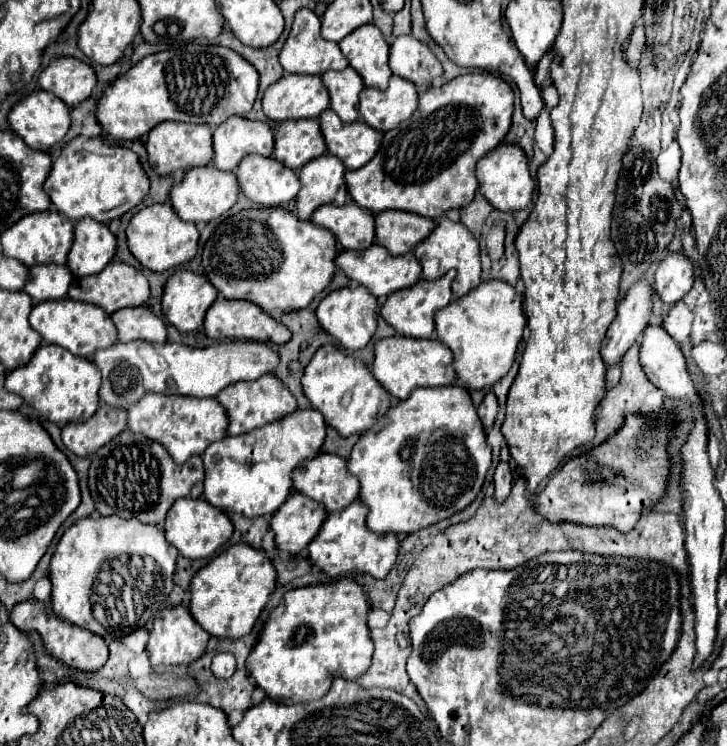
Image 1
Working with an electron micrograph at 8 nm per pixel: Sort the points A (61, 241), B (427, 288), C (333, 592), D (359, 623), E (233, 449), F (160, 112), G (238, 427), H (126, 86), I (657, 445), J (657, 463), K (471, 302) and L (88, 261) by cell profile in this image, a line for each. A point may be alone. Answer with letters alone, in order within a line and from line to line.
A
B
C D
E
F H
G
I J
K
L

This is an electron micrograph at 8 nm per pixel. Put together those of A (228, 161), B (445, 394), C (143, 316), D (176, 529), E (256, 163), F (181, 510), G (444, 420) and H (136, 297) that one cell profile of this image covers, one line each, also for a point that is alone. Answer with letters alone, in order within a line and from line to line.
A
B G
C
D F
E
H

